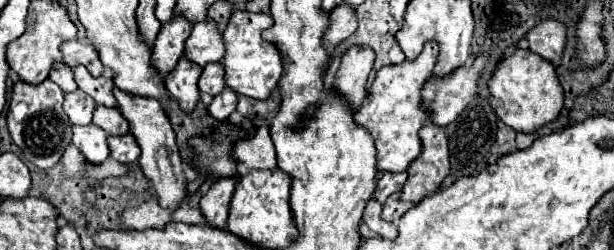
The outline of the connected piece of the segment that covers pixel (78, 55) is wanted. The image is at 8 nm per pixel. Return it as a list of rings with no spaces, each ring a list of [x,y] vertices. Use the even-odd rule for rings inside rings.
[[[69,40],[69,42],[61,44],[61,52],[63,52],[63,62],[67,66],[75,68],[75,66],[83,64],[91,72],[91,76],[103,74],[103,64],[91,44],[83,44],[79,40]]]

